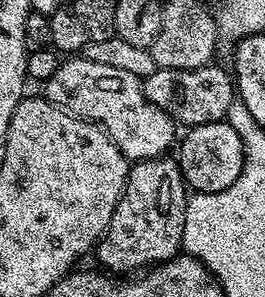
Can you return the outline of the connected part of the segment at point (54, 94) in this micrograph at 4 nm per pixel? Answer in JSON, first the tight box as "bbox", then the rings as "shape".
{"bbox":[41,54,176,161],"shape":[[[71,54],[60,59],[57,70],[42,81],[41,88],[42,99],[56,104],[71,116],[99,125],[128,161],[165,156],[176,147],[176,121],[165,114],[165,110],[154,108],[145,98],[142,79],[125,70],[93,62],[86,54]]]}

